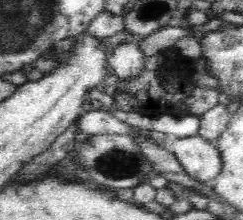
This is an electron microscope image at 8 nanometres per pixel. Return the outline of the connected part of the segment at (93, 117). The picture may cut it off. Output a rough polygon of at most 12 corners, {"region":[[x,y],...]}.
{"region":[[92,105],[74,121],[91,135],[147,135],[151,130],[117,119]]}

